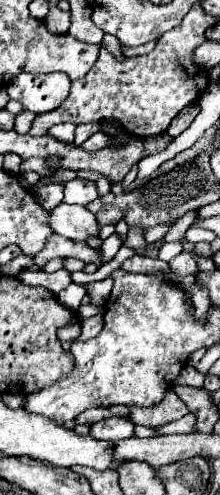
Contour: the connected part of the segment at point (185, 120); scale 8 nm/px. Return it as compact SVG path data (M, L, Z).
M193 103L193 107L185 107L185 111L181 111L181 115L177 115L177 119L173 119L173 123L169 125L169 135L171 137L177 137L177 135L181 135L191 123L193 123L193 119L199 115L199 105L197 103Z

